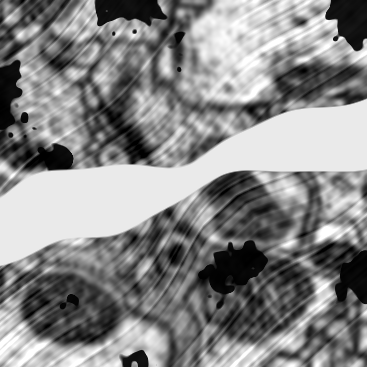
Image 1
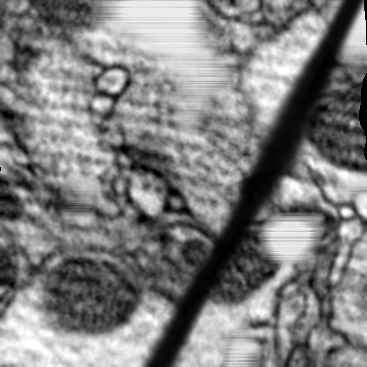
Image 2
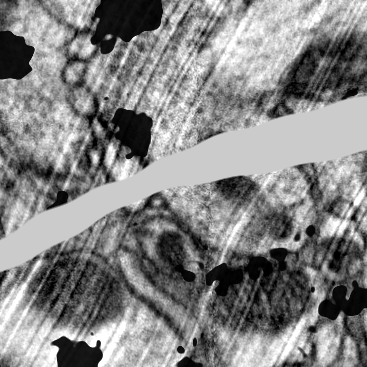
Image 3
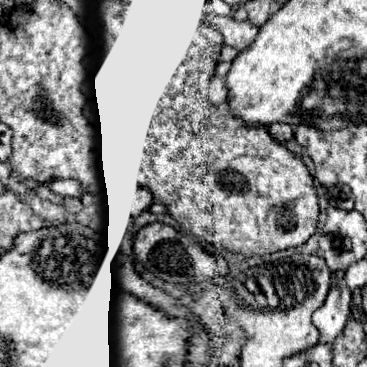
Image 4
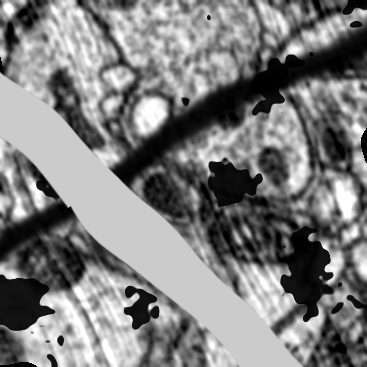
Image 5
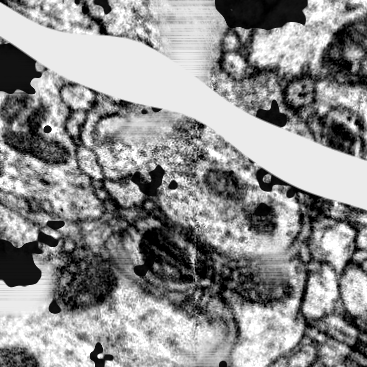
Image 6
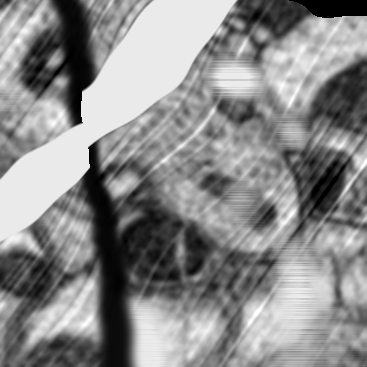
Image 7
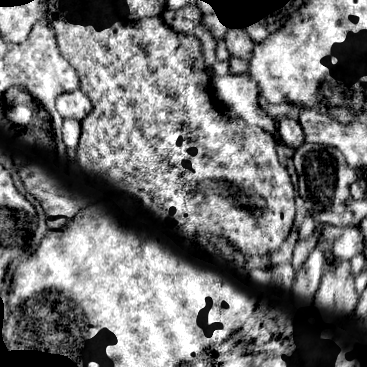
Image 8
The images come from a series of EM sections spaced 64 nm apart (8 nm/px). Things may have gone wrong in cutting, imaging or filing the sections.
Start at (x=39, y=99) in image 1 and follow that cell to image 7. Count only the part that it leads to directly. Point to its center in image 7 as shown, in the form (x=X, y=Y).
(x=34, y=49)

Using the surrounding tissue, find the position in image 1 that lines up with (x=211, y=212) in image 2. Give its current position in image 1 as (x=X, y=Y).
(x=187, y=207)

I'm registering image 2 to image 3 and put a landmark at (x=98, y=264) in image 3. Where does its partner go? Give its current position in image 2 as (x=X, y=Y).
(x=116, y=263)

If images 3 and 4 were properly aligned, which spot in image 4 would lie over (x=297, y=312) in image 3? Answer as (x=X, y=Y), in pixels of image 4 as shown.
(x=302, y=298)

